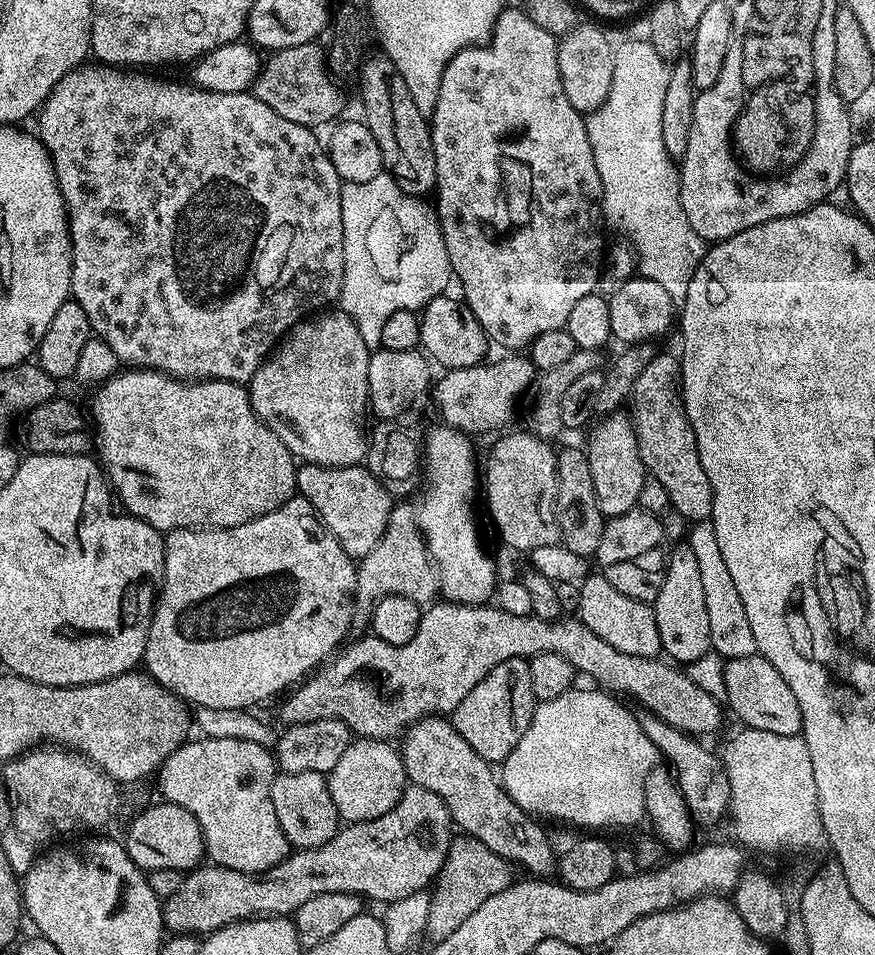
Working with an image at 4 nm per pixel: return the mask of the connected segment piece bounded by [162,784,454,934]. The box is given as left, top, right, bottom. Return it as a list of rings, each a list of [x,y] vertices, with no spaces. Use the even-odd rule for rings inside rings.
[[[412,784],[405,787],[402,798],[397,804],[386,814],[382,814],[382,818],[374,818],[367,820],[364,824],[345,823],[340,831],[336,832],[334,838],[330,842],[326,842],[317,848],[301,848],[293,851],[284,857],[282,862],[278,862],[270,870],[262,873],[239,872],[238,870],[230,870],[229,868],[217,868],[215,866],[197,866],[187,873],[181,889],[175,894],[170,894],[168,900],[163,901],[164,910],[164,927],[172,934],[207,934],[216,932],[219,928],[224,928],[228,924],[236,924],[239,920],[254,920],[258,916],[287,916],[291,917],[306,902],[310,902],[310,898],[318,898],[318,894],[354,894],[355,896],[368,900],[381,900],[381,905],[387,906],[396,900],[406,898],[415,892],[423,892],[435,881],[439,876],[442,866],[448,857],[448,851],[454,839],[454,825],[450,810],[446,808],[446,802],[442,802],[442,798],[438,798],[438,794],[433,794],[430,790],[426,790],[422,786]]]

